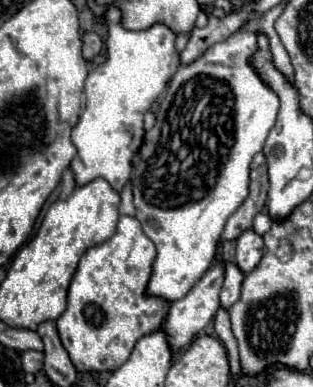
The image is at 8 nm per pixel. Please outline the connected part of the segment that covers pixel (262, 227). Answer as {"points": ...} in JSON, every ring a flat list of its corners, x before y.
{"points":[[257,213,255,223,253,223,253,229,255,229,259,235,263,235,263,233,267,233,267,231,269,231,271,223,273,223,273,219,271,219,267,213]]}

